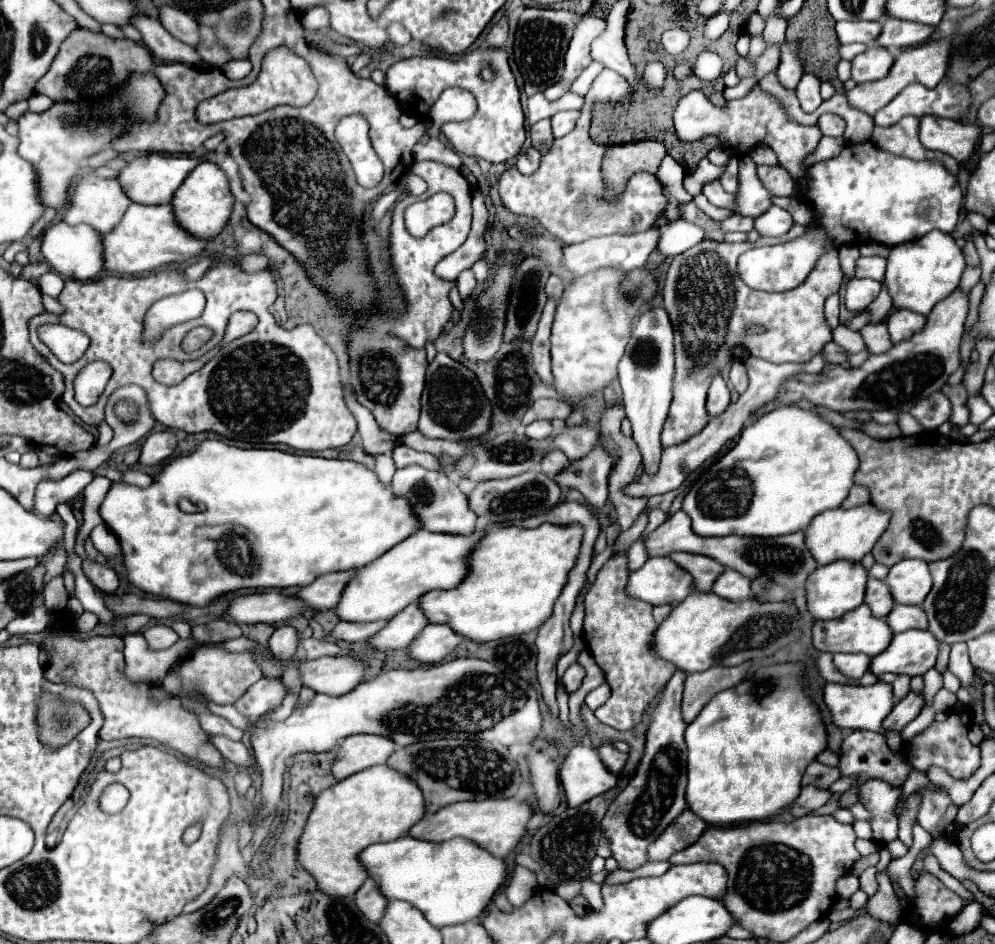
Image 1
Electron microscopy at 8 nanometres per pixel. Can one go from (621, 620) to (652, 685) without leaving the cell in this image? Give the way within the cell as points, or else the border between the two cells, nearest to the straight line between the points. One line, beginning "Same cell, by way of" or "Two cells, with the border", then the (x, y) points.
Same cell, by way of (648, 682)

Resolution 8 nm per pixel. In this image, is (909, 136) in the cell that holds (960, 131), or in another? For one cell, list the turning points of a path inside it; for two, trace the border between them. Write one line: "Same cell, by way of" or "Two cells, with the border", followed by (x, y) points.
Two cells, with the border (920, 119), (919, 138), (921, 144), (928, 151), (942, 152), (944, 155), (951, 156), (952, 159), (955, 159), (962, 165)

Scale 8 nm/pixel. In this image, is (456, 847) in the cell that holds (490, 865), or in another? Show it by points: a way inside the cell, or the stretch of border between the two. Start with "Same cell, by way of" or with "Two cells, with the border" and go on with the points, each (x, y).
Same cell, by way of (473, 865)

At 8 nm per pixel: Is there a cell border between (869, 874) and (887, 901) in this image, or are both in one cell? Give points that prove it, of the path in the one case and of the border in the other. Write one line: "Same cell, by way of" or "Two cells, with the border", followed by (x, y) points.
Two cells, with the border (870, 897), (874, 896), (874, 894), (878, 891), (879, 888), (876, 879), (876, 873), (878, 872)

